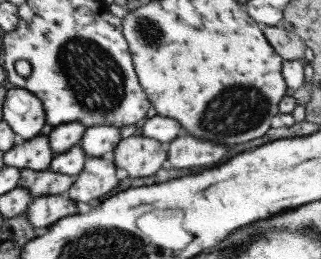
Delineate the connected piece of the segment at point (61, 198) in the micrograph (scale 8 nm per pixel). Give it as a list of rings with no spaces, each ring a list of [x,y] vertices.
[[[43,194],[32,198],[25,216],[33,228],[47,228],[59,218],[73,213],[77,213],[75,202],[66,198],[64,194]]]

